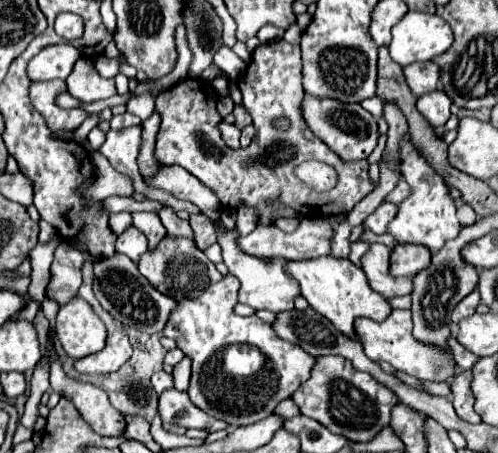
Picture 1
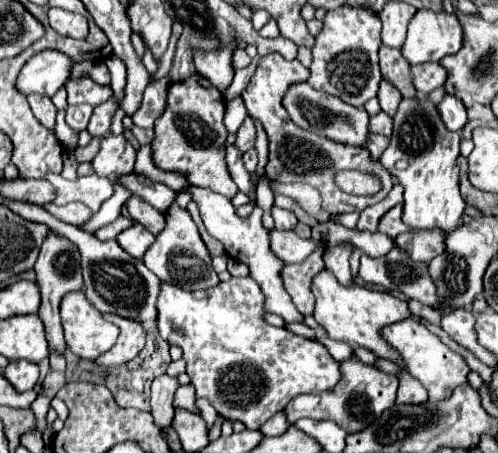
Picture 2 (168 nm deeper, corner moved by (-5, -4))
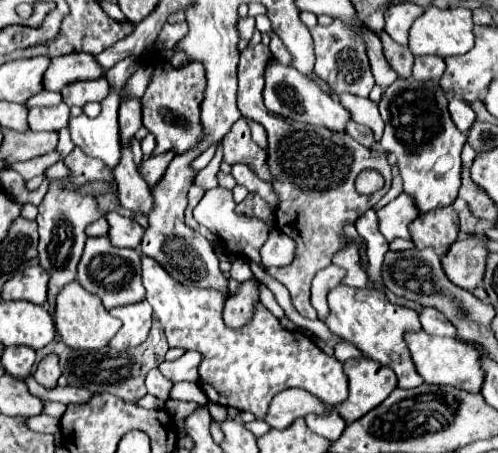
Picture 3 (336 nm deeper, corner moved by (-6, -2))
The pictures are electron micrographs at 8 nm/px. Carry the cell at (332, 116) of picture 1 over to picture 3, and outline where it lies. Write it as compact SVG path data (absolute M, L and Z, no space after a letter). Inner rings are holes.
M269 60L265 66L263 104L267 110L271 110L283 118L291 118L291 120L315 124L315 126L325 126L325 128L331 128L333 132L343 132L345 124L351 120L349 112L341 106L339 100L325 94L313 80L309 80L307 76L297 72L293 66L283 66L277 60Z

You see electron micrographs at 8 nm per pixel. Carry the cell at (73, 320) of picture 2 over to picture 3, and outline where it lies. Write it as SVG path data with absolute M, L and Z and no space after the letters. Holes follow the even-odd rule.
M77 280L71 282L71 284L67 284L67 286L57 294L53 320L55 320L55 328L57 328L57 334L59 334L61 342L65 342L69 348L75 348L75 350L103 348L103 346L109 344L109 340L113 338L113 334L121 328L119 320L113 318L113 316L105 310L105 306L101 304L99 296L87 292Z

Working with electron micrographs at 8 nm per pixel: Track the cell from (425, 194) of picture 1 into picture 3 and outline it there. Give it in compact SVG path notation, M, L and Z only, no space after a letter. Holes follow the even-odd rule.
M397 78L383 90L377 106L385 122L381 148L397 156L405 192L415 198L419 212L453 204L461 184L461 148L467 142L467 134L459 132L453 124L443 88L433 80L419 82L415 78Z

